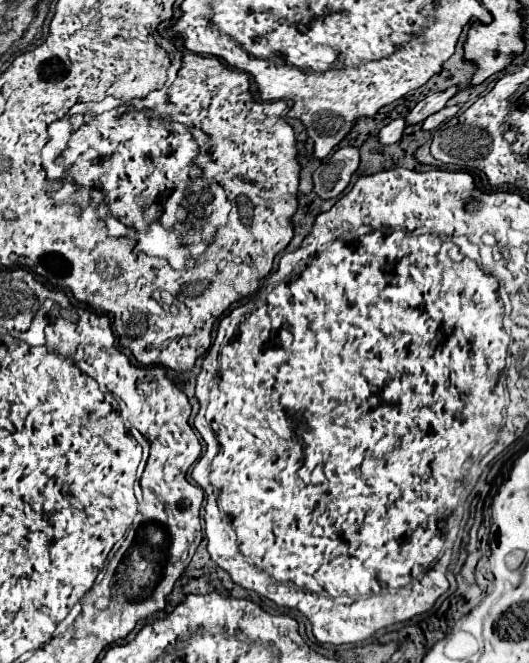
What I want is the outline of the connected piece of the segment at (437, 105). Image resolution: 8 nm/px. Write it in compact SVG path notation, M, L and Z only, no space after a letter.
M456 85L456 87L450 87L450 89L442 91L442 93L432 93L432 95L428 95L426 99L418 101L416 107L406 115L406 123L408 123L408 125L414 125L414 123L424 121L428 115L440 111L440 109L448 103L448 99L452 99L458 91L460 91L460 87Z

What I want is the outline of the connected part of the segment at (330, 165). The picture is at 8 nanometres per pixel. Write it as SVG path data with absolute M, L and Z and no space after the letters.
M356 147L336 149L316 171L314 171L314 191L322 199L338 197L352 179L352 173L360 165L360 151Z

